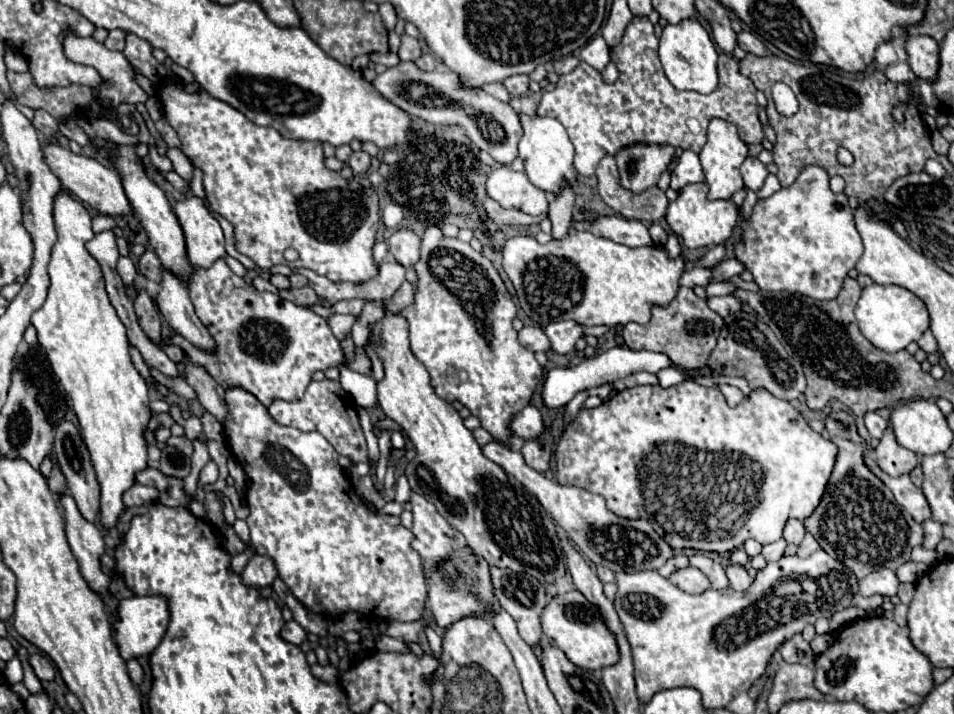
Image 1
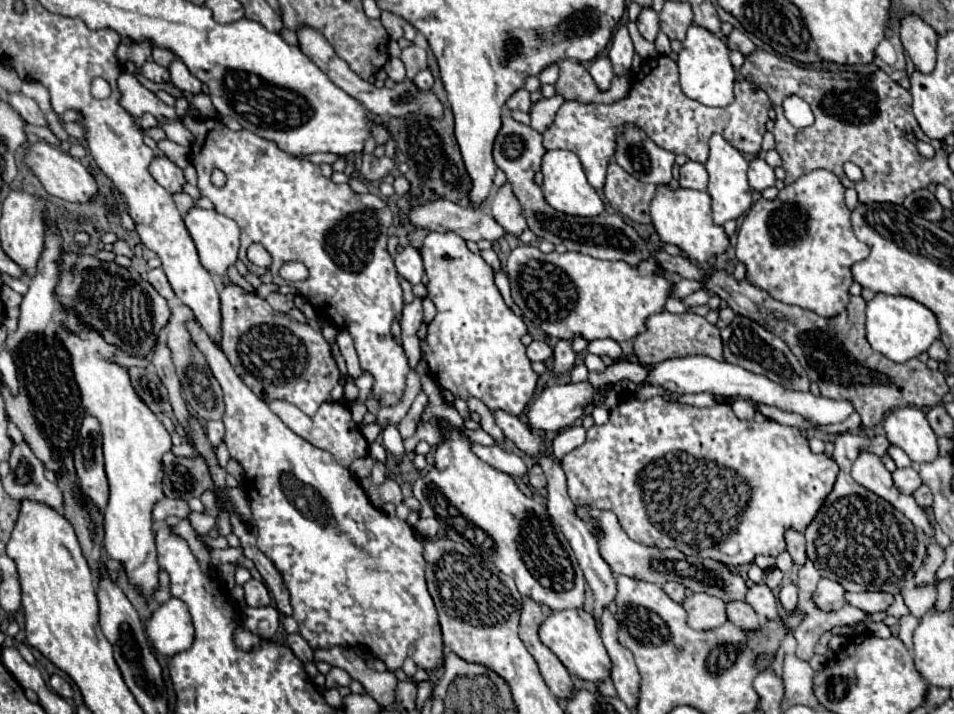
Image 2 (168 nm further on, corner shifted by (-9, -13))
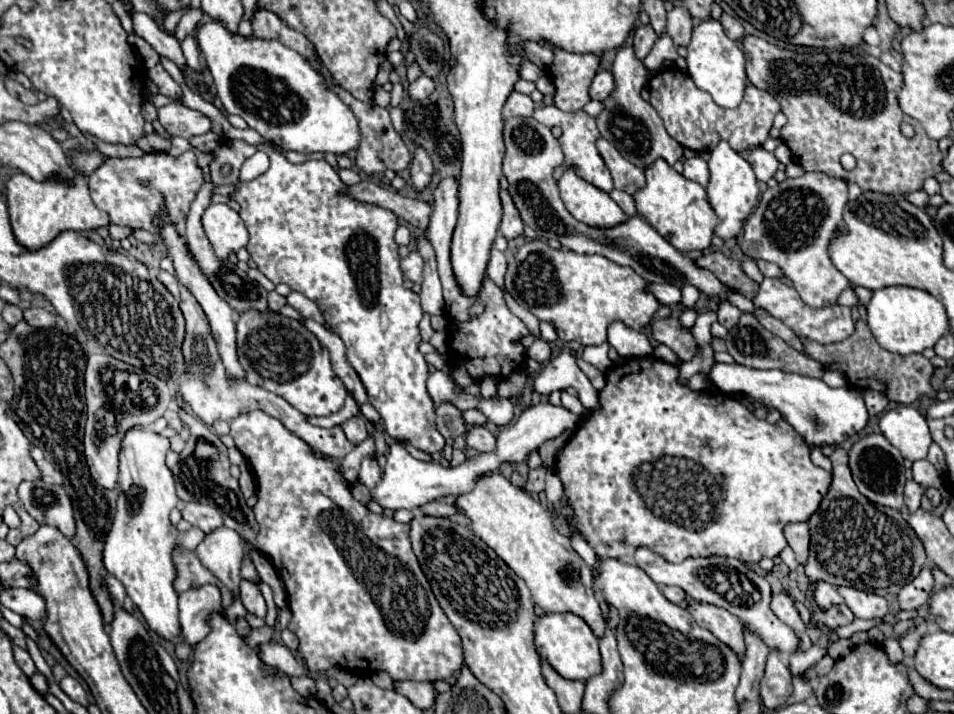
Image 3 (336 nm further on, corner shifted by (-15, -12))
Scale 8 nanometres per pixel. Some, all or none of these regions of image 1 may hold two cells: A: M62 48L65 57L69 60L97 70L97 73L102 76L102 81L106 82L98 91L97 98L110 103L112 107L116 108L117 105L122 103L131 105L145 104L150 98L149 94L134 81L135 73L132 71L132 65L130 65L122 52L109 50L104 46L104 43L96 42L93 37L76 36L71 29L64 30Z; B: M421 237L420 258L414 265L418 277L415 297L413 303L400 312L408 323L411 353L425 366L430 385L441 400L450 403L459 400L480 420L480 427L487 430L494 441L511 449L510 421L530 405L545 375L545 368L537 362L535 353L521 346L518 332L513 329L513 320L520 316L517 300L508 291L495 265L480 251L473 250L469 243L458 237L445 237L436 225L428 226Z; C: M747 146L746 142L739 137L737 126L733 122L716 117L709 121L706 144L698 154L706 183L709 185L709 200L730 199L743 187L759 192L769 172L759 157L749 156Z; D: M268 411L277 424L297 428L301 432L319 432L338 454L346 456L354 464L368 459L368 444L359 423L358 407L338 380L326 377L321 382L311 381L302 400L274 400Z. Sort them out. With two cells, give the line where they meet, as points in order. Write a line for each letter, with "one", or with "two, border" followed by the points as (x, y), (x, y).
A: one
B: one
C: two, border (748, 155), (738, 168), (744, 186)
D: one

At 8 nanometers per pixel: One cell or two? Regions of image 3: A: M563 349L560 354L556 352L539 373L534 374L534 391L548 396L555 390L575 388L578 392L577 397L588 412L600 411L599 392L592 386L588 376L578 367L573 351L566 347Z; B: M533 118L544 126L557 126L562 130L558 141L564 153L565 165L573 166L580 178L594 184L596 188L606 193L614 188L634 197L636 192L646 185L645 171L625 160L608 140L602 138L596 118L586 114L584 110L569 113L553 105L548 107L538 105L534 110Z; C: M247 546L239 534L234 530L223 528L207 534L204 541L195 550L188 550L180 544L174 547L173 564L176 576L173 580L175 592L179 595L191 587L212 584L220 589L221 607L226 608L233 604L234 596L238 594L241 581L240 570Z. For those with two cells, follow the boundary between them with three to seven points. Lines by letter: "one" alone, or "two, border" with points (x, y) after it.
A: one
B: two, border (600, 136), (596, 142), (597, 151), (611, 174), (613, 187)
C: two, border (195, 550), (199, 560), (234, 595)

